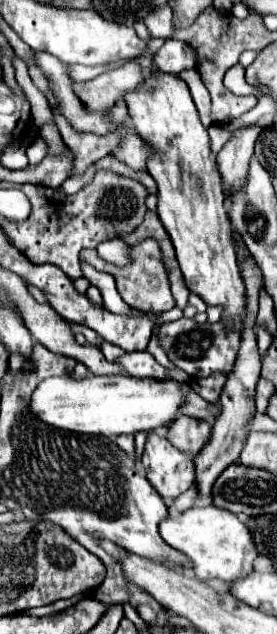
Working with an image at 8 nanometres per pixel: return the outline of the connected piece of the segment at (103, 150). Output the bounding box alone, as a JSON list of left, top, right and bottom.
[52,110,124,176]

